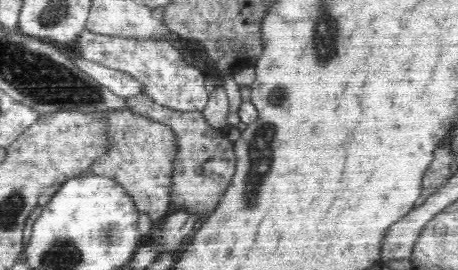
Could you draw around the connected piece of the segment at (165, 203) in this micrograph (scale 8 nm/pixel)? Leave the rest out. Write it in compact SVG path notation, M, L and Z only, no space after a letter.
M128 107L109 113L108 118L110 120L108 150L105 156L97 158L97 161L89 166L87 173L105 175L121 183L132 196L139 214L147 213L157 224L172 211L169 187L172 186L174 156L178 151L177 139L169 126L139 116Z

